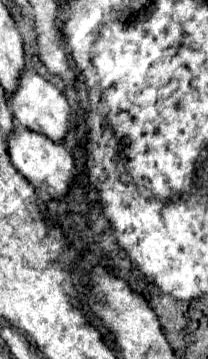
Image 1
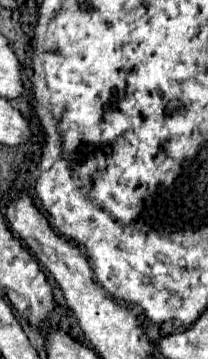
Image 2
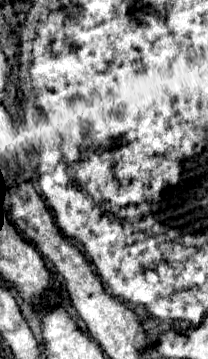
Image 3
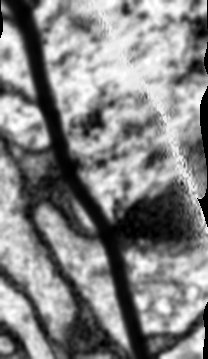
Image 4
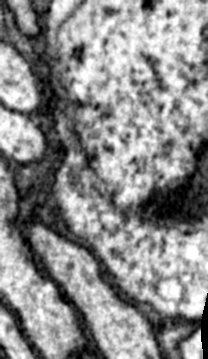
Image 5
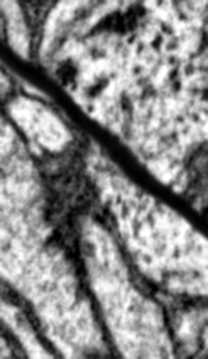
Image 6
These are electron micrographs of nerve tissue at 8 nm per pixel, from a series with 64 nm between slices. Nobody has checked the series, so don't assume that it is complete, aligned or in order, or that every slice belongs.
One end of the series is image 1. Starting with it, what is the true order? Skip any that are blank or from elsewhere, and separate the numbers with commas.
1, 6, 5, 4, 2, 3

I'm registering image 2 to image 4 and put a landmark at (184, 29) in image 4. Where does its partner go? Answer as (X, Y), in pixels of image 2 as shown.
(197, 29)

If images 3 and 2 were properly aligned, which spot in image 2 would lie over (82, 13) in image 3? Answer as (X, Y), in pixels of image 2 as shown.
(89, 11)

